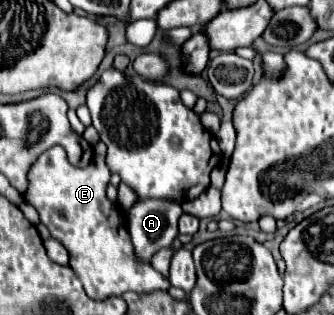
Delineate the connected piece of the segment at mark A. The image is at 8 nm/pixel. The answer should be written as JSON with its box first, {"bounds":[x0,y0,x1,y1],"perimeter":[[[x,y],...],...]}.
{"bounds":[128,199,182,261],"perimeter":[[[138,199],[128,211],[128,231],[136,249],[136,255],[144,261],[162,249],[172,247],[178,235],[178,217],[182,215],[180,203],[168,203],[168,199]]]}

